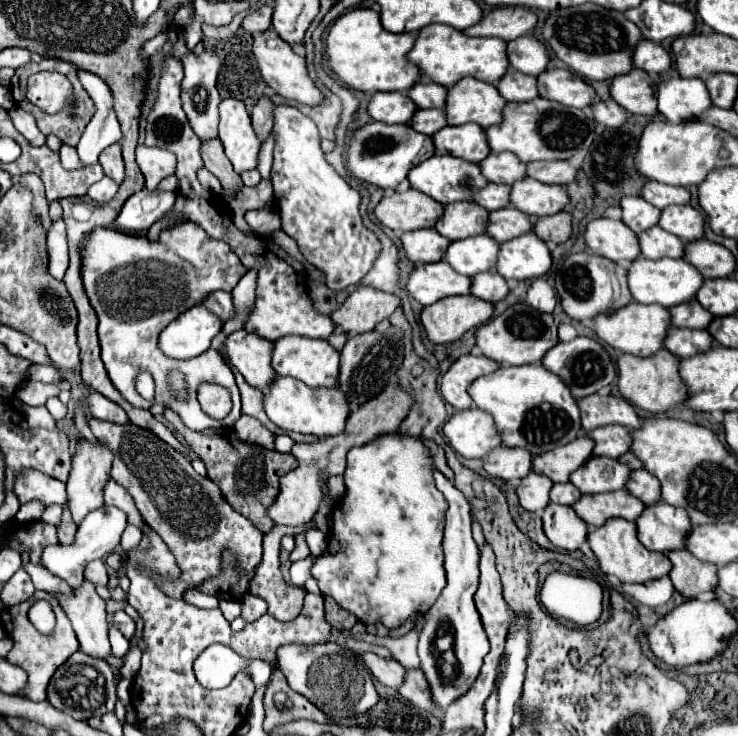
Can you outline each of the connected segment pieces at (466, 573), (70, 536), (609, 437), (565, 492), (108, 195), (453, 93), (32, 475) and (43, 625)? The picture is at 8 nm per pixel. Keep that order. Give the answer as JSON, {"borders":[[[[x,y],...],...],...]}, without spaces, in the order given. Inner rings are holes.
{"borders":[[[[434,472],[434,480],[436,480],[436,488],[444,494],[446,502],[448,502],[448,512],[446,512],[446,526],[444,526],[444,540],[442,540],[442,548],[444,548],[444,570],[446,570],[446,586],[440,594],[440,598],[436,600],[434,606],[430,606],[426,612],[422,612],[418,616],[418,620],[424,620],[420,634],[418,634],[418,656],[422,662],[422,670],[430,682],[430,690],[434,694],[434,702],[440,704],[442,708],[448,708],[460,694],[464,694],[464,690],[468,690],[468,686],[478,678],[480,674],[480,666],[482,660],[486,656],[486,634],[480,622],[480,614],[474,606],[474,592],[478,588],[478,546],[472,538],[472,516],[470,516],[470,504],[464,498],[464,494],[442,474],[442,472]],[[448,622],[450,628],[454,630],[454,650],[456,650],[456,658],[460,664],[460,672],[454,680],[448,680],[442,676],[434,656],[432,656],[432,644],[438,636],[440,624]]],[[[64,508],[64,514],[62,514],[62,524],[58,526],[58,540],[60,544],[72,544],[74,542],[74,536],[76,536],[76,522],[72,520],[70,516],[70,510]]],[[[604,426],[588,432],[586,436],[592,436],[596,442],[594,454],[596,456],[608,456],[608,458],[620,458],[626,454],[632,446],[632,434],[624,426]]],[[[566,482],[566,484],[554,484],[552,490],[550,490],[550,500],[554,504],[572,506],[580,496],[582,496],[580,490],[574,484],[570,484],[570,482]]],[[[102,178],[102,180],[98,180],[96,184],[92,184],[90,186],[90,190],[88,190],[88,196],[94,200],[94,202],[110,202],[112,198],[114,198],[114,194],[118,192],[118,186],[116,186],[116,182],[112,182],[110,178]]],[[[462,78],[448,90],[446,120],[452,126],[476,122],[482,128],[490,128],[502,122],[502,108],[506,100],[496,86],[480,82],[476,78]]],[[[28,470],[28,474],[22,474],[20,478],[16,478],[14,492],[22,504],[40,500],[44,508],[48,508],[50,504],[68,506],[66,484],[52,480],[44,474],[36,474],[36,470]]],[[[38,600],[32,608],[30,608],[30,622],[42,632],[42,634],[50,634],[52,626],[54,626],[54,612],[52,606],[46,600]]]]}

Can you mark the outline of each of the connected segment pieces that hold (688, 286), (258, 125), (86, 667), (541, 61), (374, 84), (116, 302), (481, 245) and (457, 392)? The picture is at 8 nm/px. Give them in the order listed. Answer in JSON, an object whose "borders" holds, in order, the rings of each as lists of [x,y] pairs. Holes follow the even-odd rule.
{"borders":[[[[638,258],[638,260],[632,262],[632,266],[628,270],[628,284],[630,284],[632,298],[636,302],[640,302],[640,304],[660,304],[664,308],[672,308],[672,306],[694,300],[698,290],[704,284],[704,276],[684,258],[680,258],[680,260]]],[[[262,96],[258,102],[256,102],[256,106],[252,108],[252,126],[254,126],[254,130],[256,130],[256,134],[258,134],[258,138],[264,142],[266,138],[268,138],[268,134],[270,134],[270,130],[272,130],[272,126],[274,126],[274,102],[272,102],[272,98],[268,98],[268,96]]],[[[82,650],[72,654],[64,666],[58,666],[50,684],[48,684],[48,702],[56,708],[66,712],[68,716],[76,720],[88,720],[92,716],[100,716],[114,710],[116,702],[116,684],[112,670],[106,662],[100,662],[98,658],[90,658]]],[[[520,36],[508,42],[508,58],[512,68],[530,76],[538,76],[540,72],[544,72],[550,62],[546,46],[532,36]]],[[[356,8],[342,14],[328,32],[326,54],[332,72],[350,88],[364,92],[408,92],[420,80],[420,68],[410,64],[406,54],[416,42],[416,32],[392,34],[382,28],[378,12]]],[[[186,222],[186,224],[182,224],[182,226],[176,226],[176,228],[164,230],[156,242],[148,240],[146,236],[130,236],[130,234],[124,234],[124,232],[118,232],[118,230],[110,230],[110,228],[96,228],[96,230],[94,230],[86,240],[84,240],[84,246],[82,246],[82,264],[84,264],[84,268],[82,268],[82,280],[84,280],[84,286],[86,286],[86,294],[88,294],[90,304],[92,304],[92,308],[96,310],[98,320],[100,320],[100,324],[98,324],[98,336],[100,336],[100,344],[102,344],[102,360],[104,360],[106,372],[108,372],[112,384],[118,388],[118,392],[120,392],[120,394],[122,394],[122,396],[124,396],[132,406],[136,406],[136,408],[150,408],[152,402],[166,402],[166,404],[168,404],[168,406],[170,406],[170,408],[172,408],[172,410],[182,418],[182,422],[184,422],[188,428],[192,428],[192,430],[206,430],[206,428],[224,428],[224,426],[232,426],[232,422],[236,422],[236,418],[240,418],[240,394],[238,394],[238,386],[236,386],[236,382],[234,382],[234,374],[232,374],[232,370],[228,368],[228,364],[224,362],[224,358],[220,356],[220,352],[216,352],[214,348],[210,348],[210,350],[206,350],[206,352],[204,352],[202,356],[198,356],[198,358],[190,358],[190,360],[172,360],[172,358],[164,356],[164,354],[160,352],[160,348],[158,348],[158,336],[160,336],[160,332],[162,332],[162,330],[164,330],[164,328],[166,328],[166,326],[168,326],[168,324],[170,324],[178,314],[182,314],[184,310],[196,306],[202,298],[206,298],[208,294],[212,294],[212,292],[216,292],[216,290],[232,292],[232,288],[238,284],[238,280],[246,274],[244,264],[240,264],[240,260],[238,260],[236,254],[230,250],[230,246],[228,246],[226,242],[220,242],[220,240],[208,238],[208,234],[204,234],[204,230],[200,230],[194,222]],[[172,370],[178,370],[178,372],[184,374],[184,382],[186,382],[186,398],[184,398],[184,400],[174,398],[174,394],[172,394],[172,390],[170,390],[168,374],[170,374]],[[140,372],[150,372],[152,378],[154,378],[156,396],[154,396],[152,402],[150,402],[150,400],[144,400],[144,398],[136,392],[136,376],[138,376]],[[200,382],[216,382],[216,384],[220,384],[220,386],[224,386],[224,388],[230,390],[234,406],[232,406],[232,410],[230,410],[230,414],[228,414],[226,418],[222,418],[222,420],[214,420],[214,418],[208,418],[208,414],[202,412],[202,408],[200,408],[200,404],[198,404],[198,400],[196,400],[196,388],[200,386]]],[[[470,236],[464,240],[456,240],[446,250],[444,260],[452,264],[452,268],[464,276],[476,276],[480,272],[488,272],[496,268],[500,244],[486,236]]],[[[472,354],[460,356],[442,378],[442,386],[440,386],[442,398],[450,402],[456,410],[472,408],[474,400],[468,394],[468,386],[476,378],[496,372],[498,368],[500,368],[500,362],[486,356],[472,356]]]]}

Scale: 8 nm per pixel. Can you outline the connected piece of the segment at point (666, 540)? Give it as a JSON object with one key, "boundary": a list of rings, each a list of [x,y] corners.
{"boundary":[[[658,502],[648,506],[636,520],[638,540],[652,552],[668,554],[686,546],[686,538],[692,530],[692,522],[684,508]]]}

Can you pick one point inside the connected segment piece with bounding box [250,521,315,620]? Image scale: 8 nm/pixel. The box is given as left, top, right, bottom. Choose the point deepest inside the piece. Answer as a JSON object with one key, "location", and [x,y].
{"location":[284,601]}

